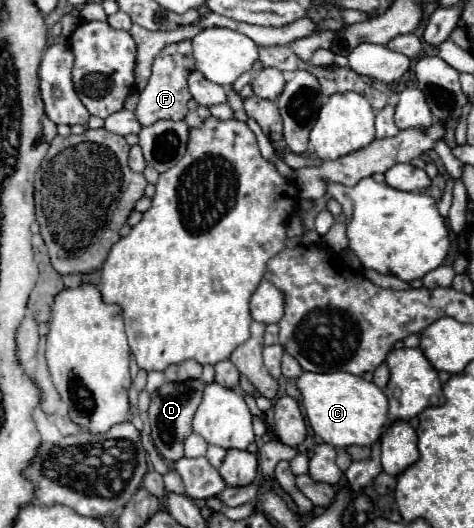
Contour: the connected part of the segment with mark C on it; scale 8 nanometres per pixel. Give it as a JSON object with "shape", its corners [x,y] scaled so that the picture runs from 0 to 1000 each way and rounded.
{"shape":[[[637,705],[633,716],[624,716],[624,731],[637,746],[637,765],[654,807],[684,837],[705,848],[734,848],[747,841],[785,845],[797,837],[810,803],[819,799],[819,754],[789,723],[734,705]]]}

